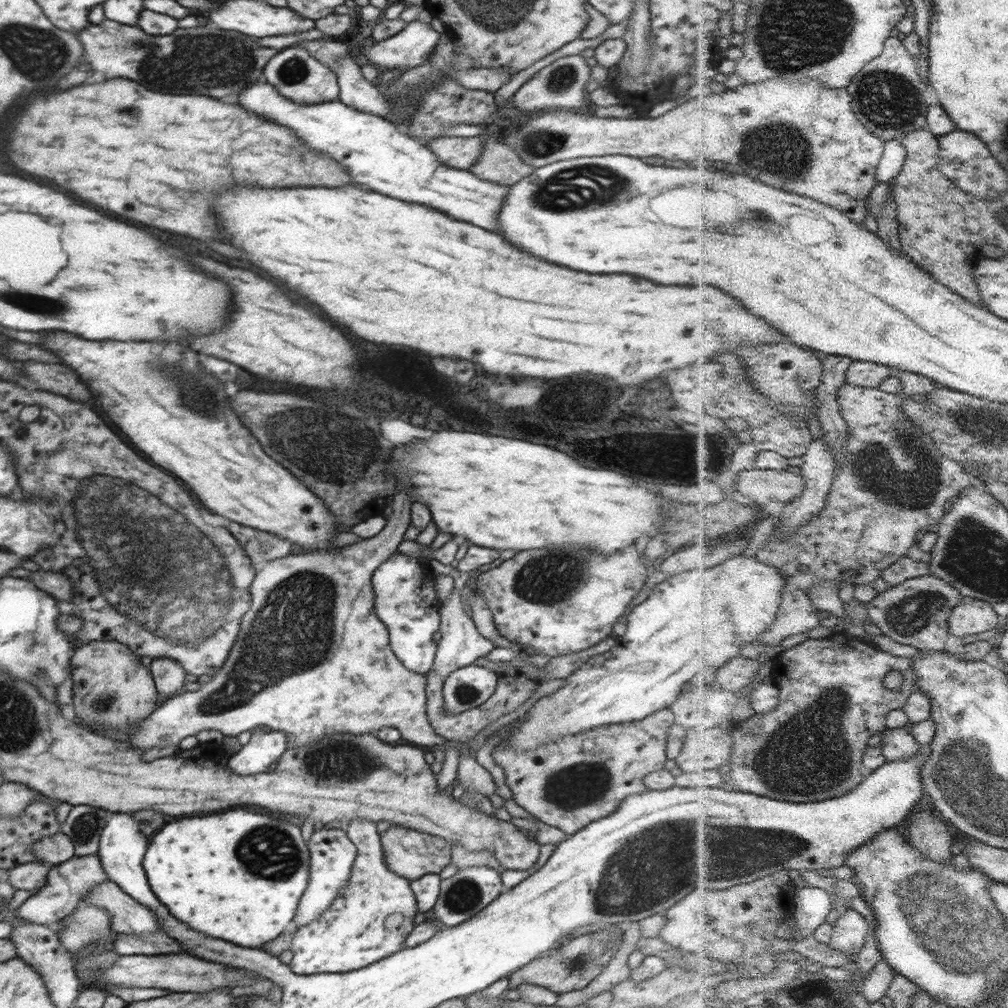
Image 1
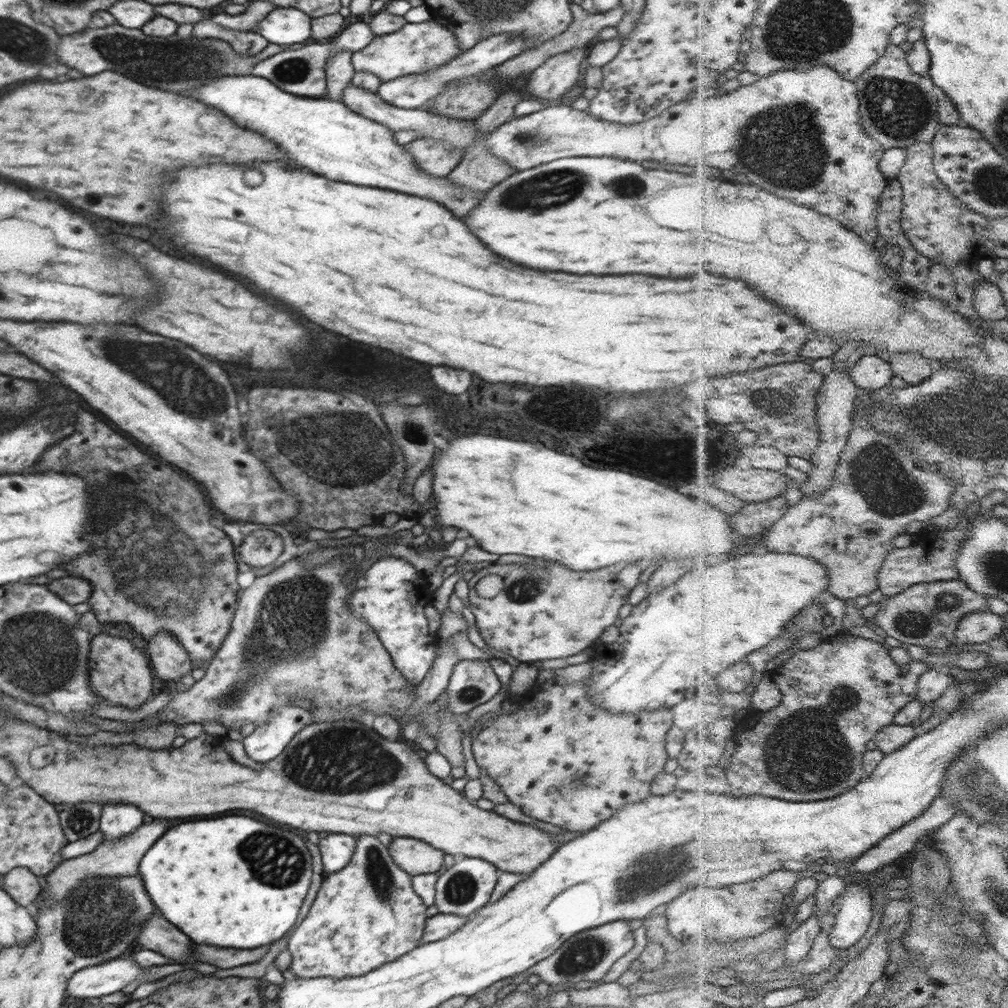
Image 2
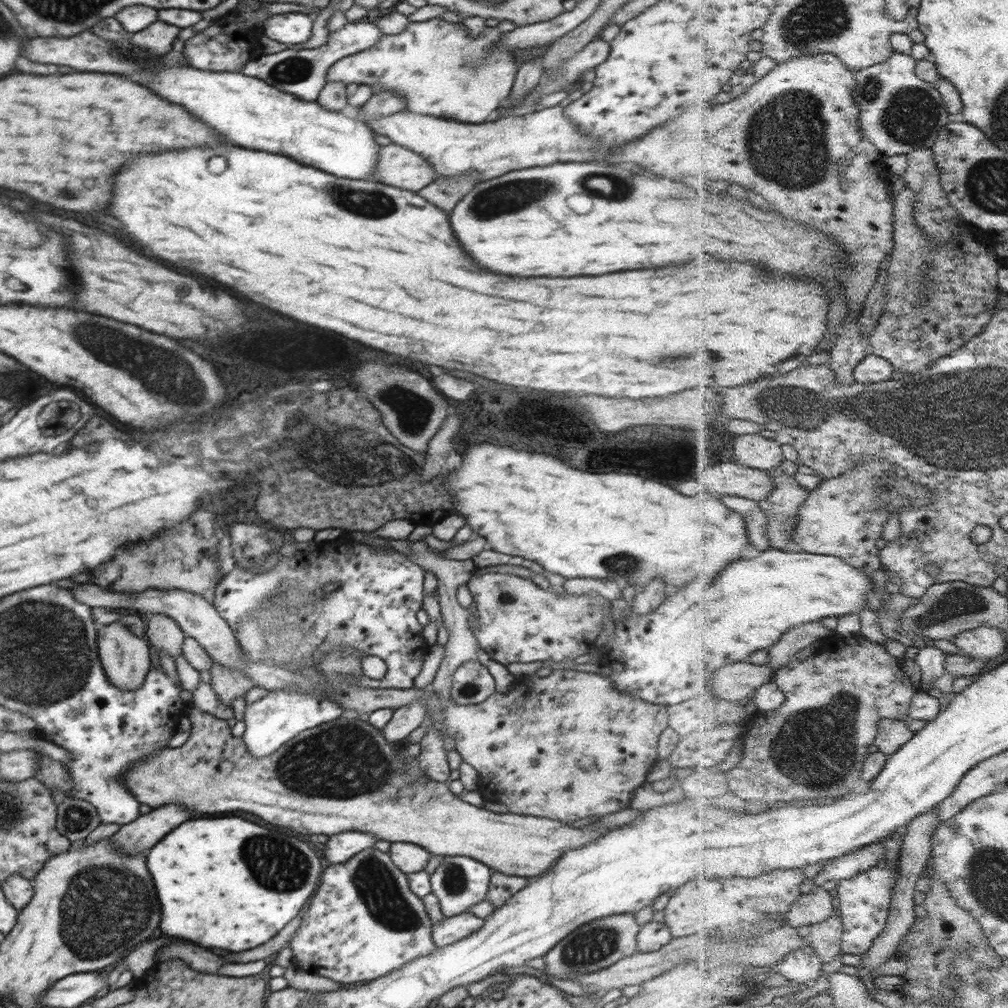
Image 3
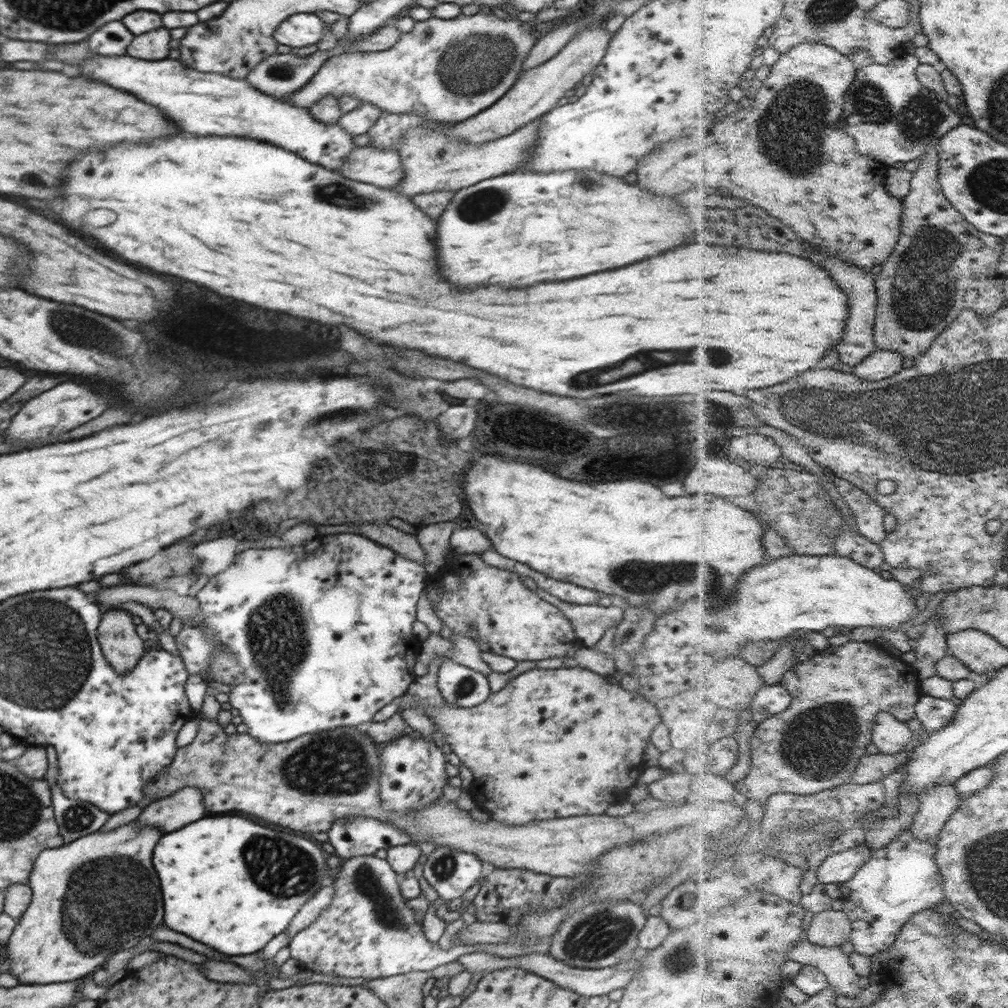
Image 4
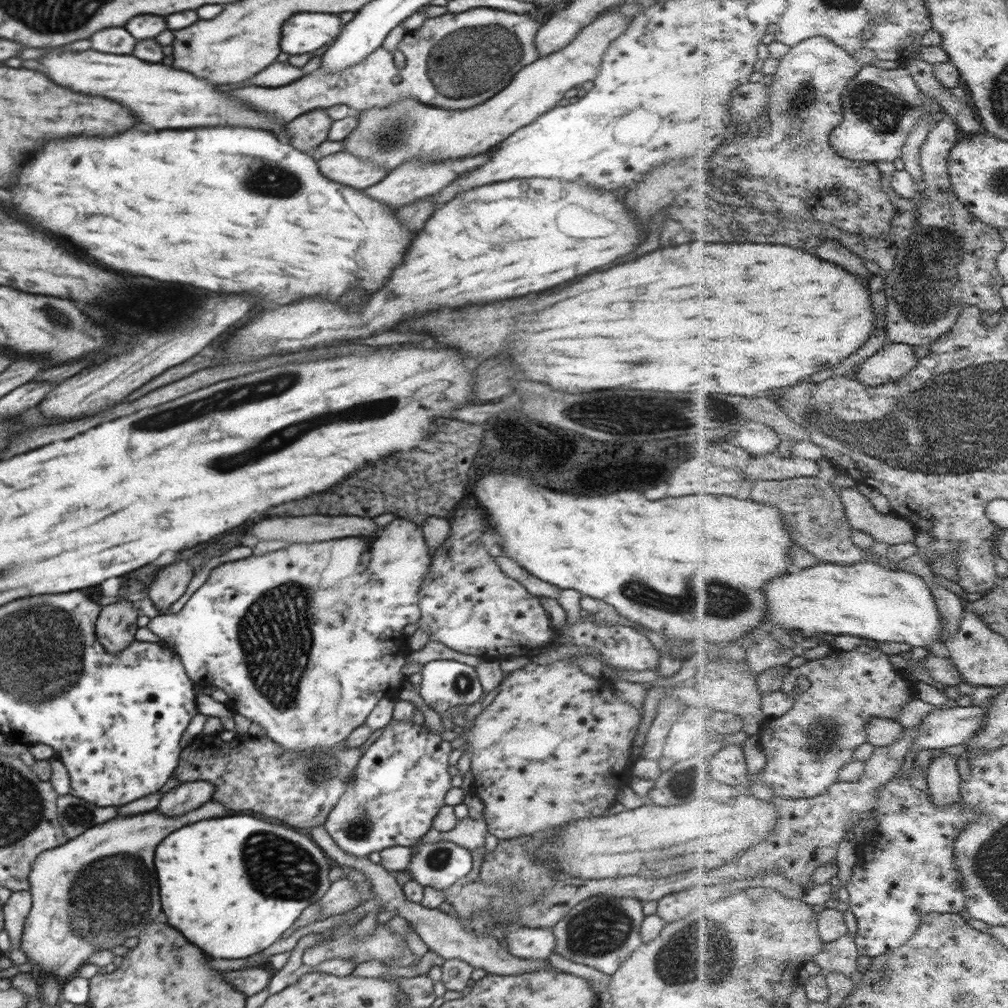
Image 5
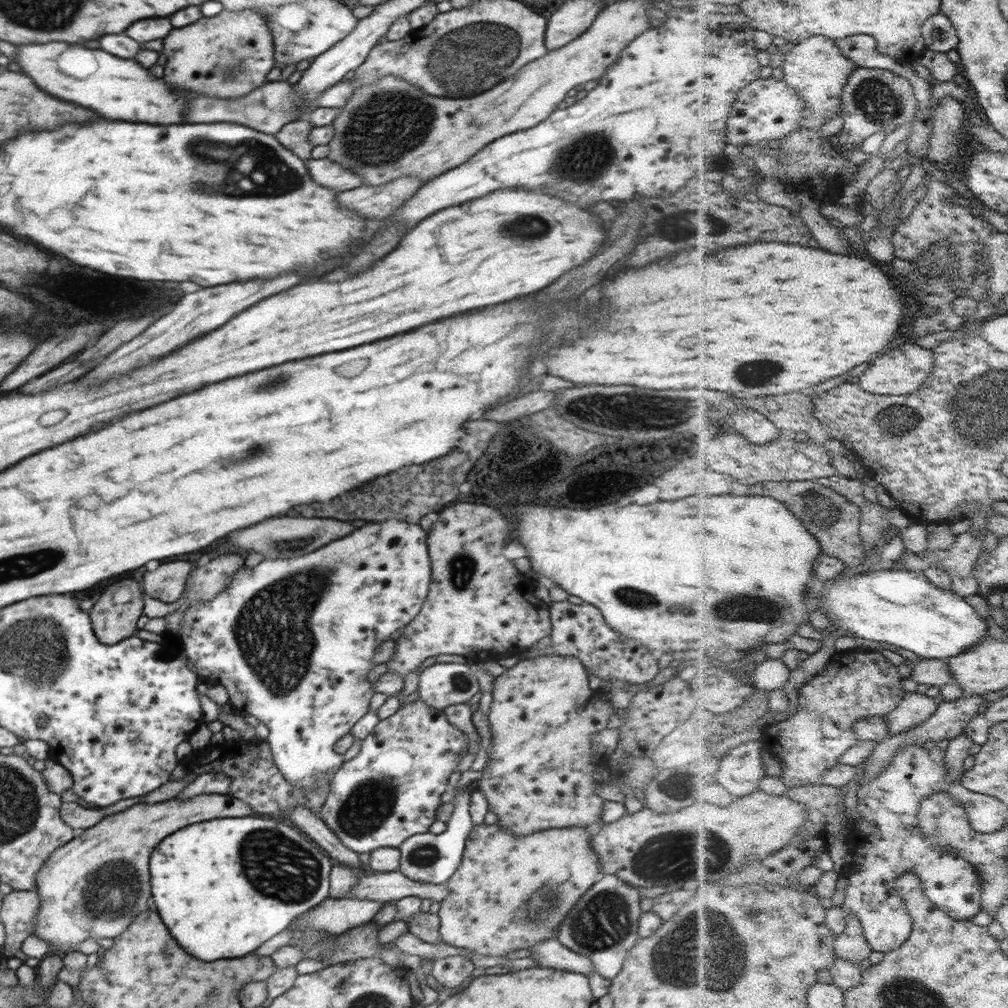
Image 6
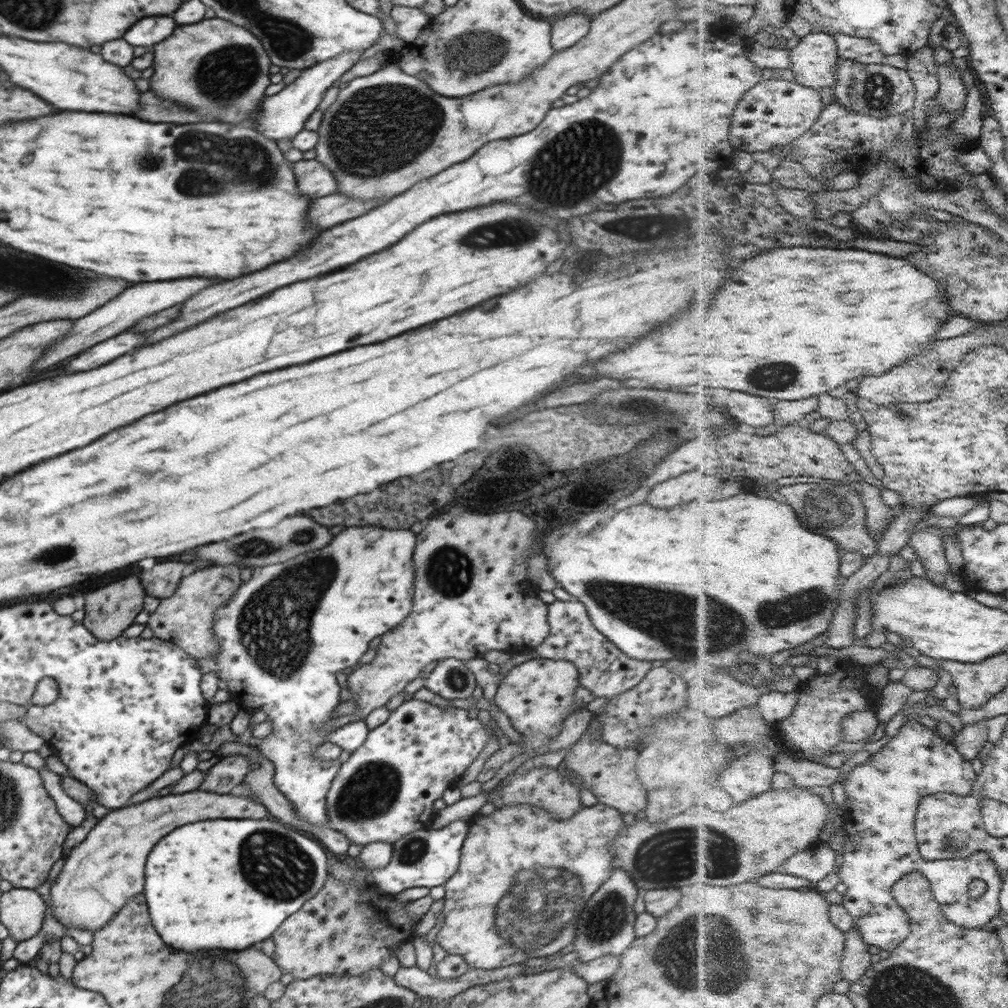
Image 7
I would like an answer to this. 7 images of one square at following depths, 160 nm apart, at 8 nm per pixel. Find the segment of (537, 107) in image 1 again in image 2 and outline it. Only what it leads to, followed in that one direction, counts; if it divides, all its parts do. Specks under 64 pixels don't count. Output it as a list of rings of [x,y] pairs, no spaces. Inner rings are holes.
[[[574,47],[548,57],[532,71],[527,84],[528,94],[536,100],[558,100],[559,103],[578,80],[580,63],[586,55],[584,49]]]

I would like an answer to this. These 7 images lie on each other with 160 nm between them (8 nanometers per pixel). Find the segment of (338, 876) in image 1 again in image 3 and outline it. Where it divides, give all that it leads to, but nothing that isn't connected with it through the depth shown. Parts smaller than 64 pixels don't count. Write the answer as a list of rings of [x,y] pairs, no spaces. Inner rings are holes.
[[[346,831],[332,835],[328,839],[326,852],[322,853],[322,858],[326,864],[343,864],[352,859],[352,856],[360,851],[372,848],[376,844],[377,838],[369,832]]]

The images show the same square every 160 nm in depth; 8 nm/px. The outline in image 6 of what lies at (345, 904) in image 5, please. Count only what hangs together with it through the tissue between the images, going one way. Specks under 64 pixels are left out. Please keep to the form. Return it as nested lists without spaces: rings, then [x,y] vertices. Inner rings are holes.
[[[399,870],[392,872],[367,872],[352,887],[347,898],[358,900],[377,900],[386,903],[407,896],[429,898],[432,902],[442,902],[449,893],[447,882],[442,884],[421,883],[406,878]]]

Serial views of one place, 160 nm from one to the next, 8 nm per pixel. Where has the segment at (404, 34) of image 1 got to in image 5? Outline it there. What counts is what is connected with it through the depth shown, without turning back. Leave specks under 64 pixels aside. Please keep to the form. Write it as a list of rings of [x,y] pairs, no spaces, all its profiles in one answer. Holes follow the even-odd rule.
[[[471,8],[456,14],[447,12],[442,16],[427,18],[420,28],[404,35],[394,52],[380,47],[362,62],[340,72],[328,72],[320,67],[283,87],[248,86],[248,88],[232,90],[232,96],[240,96],[240,100],[248,104],[250,109],[267,114],[270,118],[275,116],[277,120],[282,120],[282,123],[290,123],[306,112],[328,109],[338,104],[346,104],[353,112],[362,112],[374,108],[386,108],[400,100],[416,100],[420,104],[436,106],[444,110],[464,110],[484,104],[484,100],[492,98],[496,92],[502,90],[523,66],[539,57],[535,36],[540,27],[540,23],[524,13],[518,14],[495,8]],[[456,86],[460,86],[460,96],[452,96],[456,92]]]

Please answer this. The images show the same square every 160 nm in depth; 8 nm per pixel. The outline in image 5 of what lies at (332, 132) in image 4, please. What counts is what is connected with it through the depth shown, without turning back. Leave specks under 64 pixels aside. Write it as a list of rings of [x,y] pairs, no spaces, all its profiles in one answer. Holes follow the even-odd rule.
[[[54,48],[40,58],[44,66],[44,74],[74,92],[84,92],[92,96],[104,96],[116,100],[134,112],[134,116],[142,124],[156,126],[158,130],[166,128],[198,128],[198,126],[248,126],[273,132],[278,140],[289,142],[288,123],[282,123],[275,116],[270,118],[256,112],[248,106],[242,106],[238,100],[232,100],[226,92],[218,92],[206,80],[198,80],[196,76],[174,70],[162,64],[148,64],[138,60],[136,56],[112,56],[104,52],[64,52],[62,48]]]

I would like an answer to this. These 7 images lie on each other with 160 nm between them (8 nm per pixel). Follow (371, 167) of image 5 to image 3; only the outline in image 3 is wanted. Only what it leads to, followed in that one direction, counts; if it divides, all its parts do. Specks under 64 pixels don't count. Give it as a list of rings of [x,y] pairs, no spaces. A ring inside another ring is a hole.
[[[394,143],[380,147],[375,166],[376,182],[408,191],[417,192],[438,178],[424,156]]]

